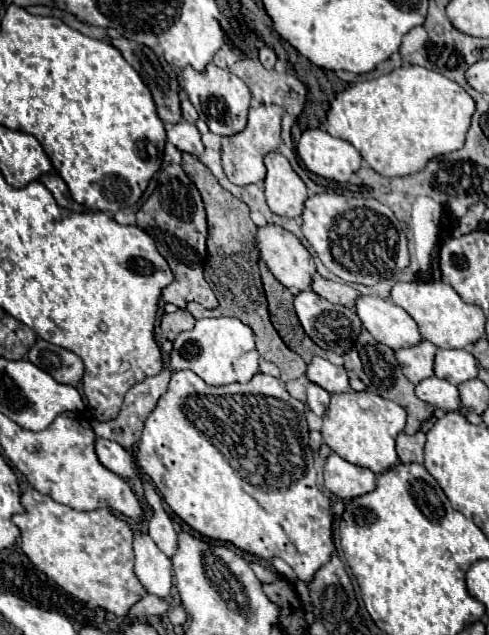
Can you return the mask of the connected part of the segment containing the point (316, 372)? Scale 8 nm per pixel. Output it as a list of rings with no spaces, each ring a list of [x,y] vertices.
[[[315,357],[305,371],[307,379],[315,385],[321,385],[329,393],[345,393],[349,391],[349,377],[343,367],[329,363],[327,359]]]

